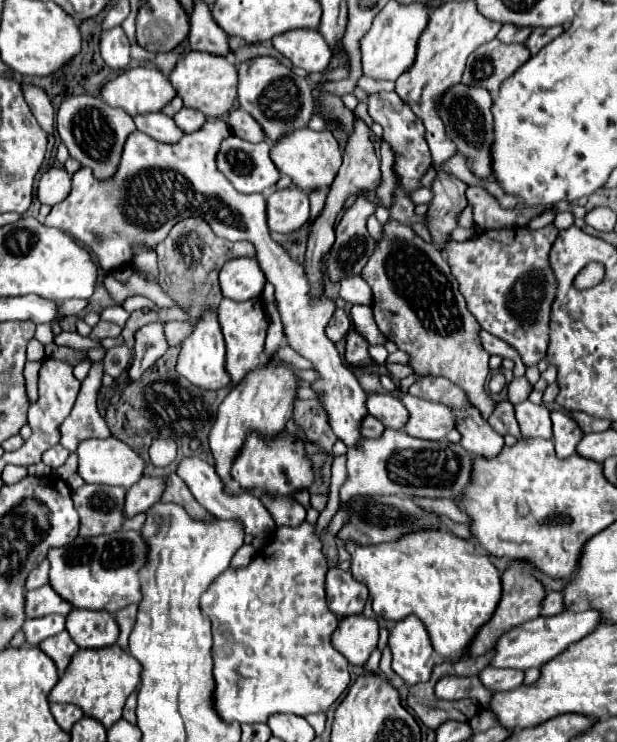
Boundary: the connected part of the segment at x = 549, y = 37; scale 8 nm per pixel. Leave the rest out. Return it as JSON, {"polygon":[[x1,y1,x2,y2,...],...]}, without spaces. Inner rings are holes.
{"polygon":[[537,27,535,31,531,31,531,35,525,41,525,47,531,51,531,55,535,55,541,47,545,47,547,43,551,43,557,35,563,33,563,27]]}

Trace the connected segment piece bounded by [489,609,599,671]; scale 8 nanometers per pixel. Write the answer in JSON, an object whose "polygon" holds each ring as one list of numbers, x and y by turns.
{"polygon":[[589,609,585,613,563,611,555,617,537,617,533,621,521,623,517,627,509,629,507,633,503,633,493,647,495,655,489,665,499,667,499,669,519,669,519,671,525,671,529,667,541,667,543,663,551,661,555,655,565,651,565,647,569,647,571,643,589,635,597,625,599,625,599,615,593,609]]}

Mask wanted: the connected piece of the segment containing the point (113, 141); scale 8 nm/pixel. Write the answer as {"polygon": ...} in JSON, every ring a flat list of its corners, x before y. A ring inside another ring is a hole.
{"polygon":[[77,95,69,97,61,103,57,111,57,133,65,147,69,149,71,157,81,161,83,167,91,167,97,179,107,179,115,173,119,165,123,143,129,133,135,131,133,119,123,111,109,107,101,97,93,95]]}

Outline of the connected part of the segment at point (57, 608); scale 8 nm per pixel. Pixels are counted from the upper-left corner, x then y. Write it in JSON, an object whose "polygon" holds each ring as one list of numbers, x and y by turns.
{"polygon":[[43,585,35,591,25,593,25,617,27,619,51,615,51,613,67,615,69,611,71,607,67,607,67,603,63,603,63,599,59,599,59,595,55,595,55,591,51,591,49,585]]}

